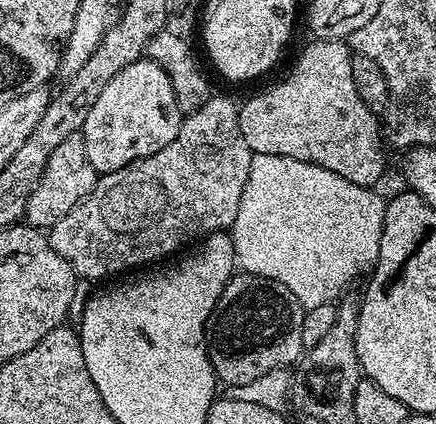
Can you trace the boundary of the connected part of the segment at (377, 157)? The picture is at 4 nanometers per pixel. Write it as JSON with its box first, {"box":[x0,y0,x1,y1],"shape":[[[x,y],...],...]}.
{"box":[238,39,386,188],"shape":[[[315,39],[314,44],[310,44],[294,60],[294,65],[290,68],[290,73],[283,80],[275,82],[271,88],[266,88],[263,92],[258,92],[255,96],[250,96],[246,101],[241,101],[238,109],[238,121],[240,122],[240,134],[244,134],[244,142],[248,142],[250,151],[255,156],[260,154],[276,154],[284,158],[299,159],[300,162],[314,163],[316,166],[324,167],[325,170],[332,170],[341,178],[346,178],[348,182],[356,183],[358,186],[369,188],[377,185],[376,182],[382,176],[382,171],[386,168],[386,152],[382,149],[384,145],[384,132],[380,127],[379,117],[368,106],[364,106],[364,101],[360,99],[360,94],[356,94],[356,86],[352,83],[352,62],[350,57],[352,49],[346,40],[320,40]]]}

